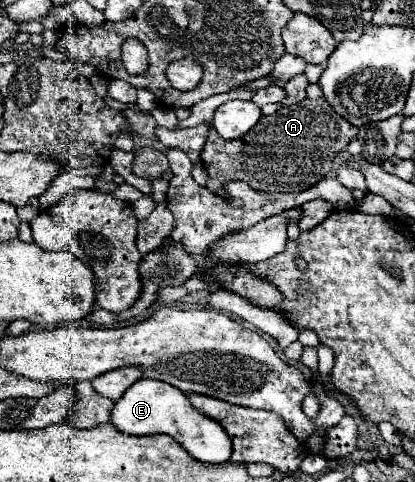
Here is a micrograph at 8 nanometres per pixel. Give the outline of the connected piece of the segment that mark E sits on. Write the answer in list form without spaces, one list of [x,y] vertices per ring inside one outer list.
[[[140,379],[118,399],[112,411],[112,425],[126,435],[156,435],[166,433],[174,437],[194,459],[204,463],[224,463],[232,455],[232,441],[222,425],[200,411],[196,411],[190,399],[176,387],[156,381]]]

